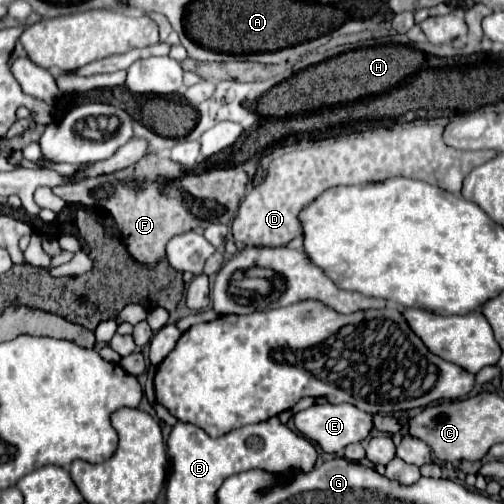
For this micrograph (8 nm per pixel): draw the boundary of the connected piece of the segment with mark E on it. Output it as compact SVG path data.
M317 403L305 411L299 411L295 413L293 417L295 421L295 427L305 435L309 437L311 441L319 443L319 447L325 451L325 453L341 453L347 445L351 443L361 443L373 429L373 415L371 413L365 413L357 407L353 407L351 403L341 403L341 405L331 405L331 403Z

